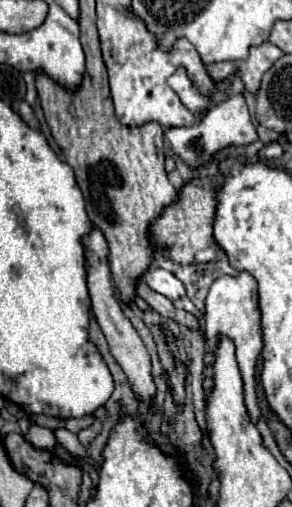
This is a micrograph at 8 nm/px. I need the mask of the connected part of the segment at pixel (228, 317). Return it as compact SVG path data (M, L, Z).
M242 271L236 277L232 275L222 275L218 277L212 285L210 291L206 295L206 357L204 357L204 389L206 393L210 391L210 361L212 357L212 349L218 341L218 335L226 335L236 343L236 359L244 377L244 389L246 389L246 407L248 413L252 417L252 421L260 419L260 409L256 405L256 391L254 391L254 369L256 369L256 359L264 347L264 339L262 339L262 323L260 323L260 309L258 309L258 283L256 279Z

